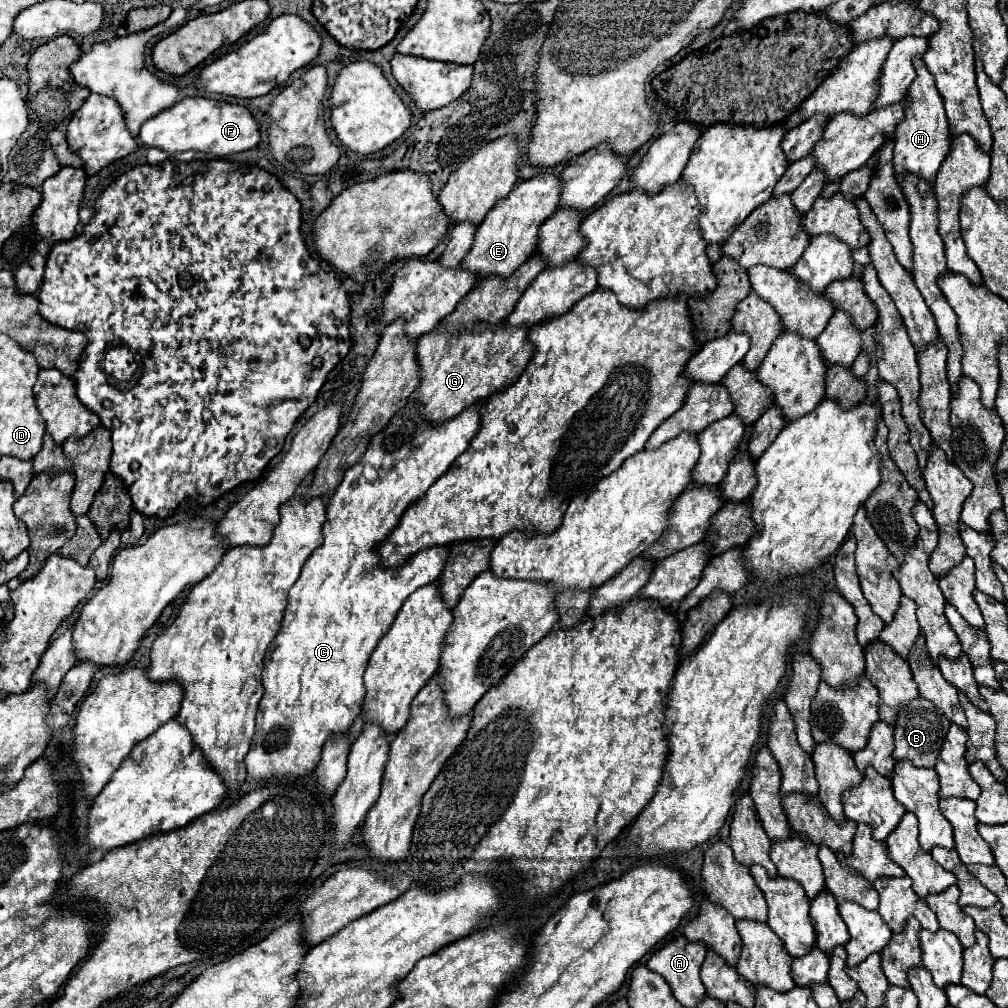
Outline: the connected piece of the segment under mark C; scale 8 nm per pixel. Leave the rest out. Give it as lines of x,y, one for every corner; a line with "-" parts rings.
410,400
402,414
394,414
390,424
370,438
370,444
360,460
362,466
374,466
378,478
374,482
368,482
362,474
356,474
356,466
350,466
344,472
344,478
326,508
328,522
322,530
324,542
306,560
298,582
290,588
280,632
268,646
264,658
264,696
256,716
256,732
252,738
252,746
244,760
252,778
266,782
272,778
304,776
306,772
312,772
320,760
320,750
326,738
332,734
348,732
352,720
360,714
362,700
366,694
362,676
368,666
370,654
374,652
378,640
392,626
404,600
414,590
434,582
444,568
446,556
450,554
450,546
432,546
410,556
402,566
384,568
380,564
380,554
376,548
400,524
400,518
410,508
410,504
420,500
428,492
428,488
444,472
448,472
452,462
462,452
466,452
472,436
480,430
482,406
484,402
476,402
452,420
444,424
432,424
422,416
422,406
416,400

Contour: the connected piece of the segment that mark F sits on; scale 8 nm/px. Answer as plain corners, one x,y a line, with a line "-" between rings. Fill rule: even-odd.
184,98
172,108
146,120
140,130
140,140
146,146
164,150
166,154
198,150
214,156
228,156
254,148
260,140
260,128
250,110
240,104
212,98

